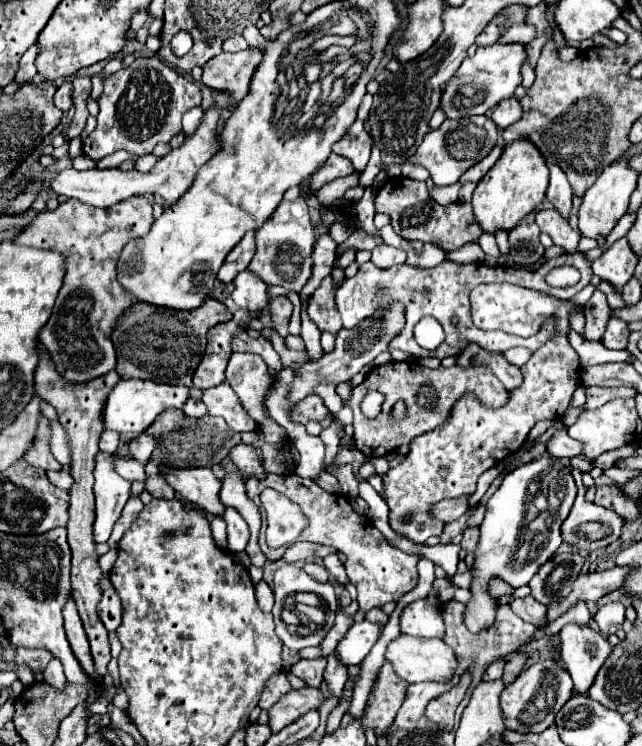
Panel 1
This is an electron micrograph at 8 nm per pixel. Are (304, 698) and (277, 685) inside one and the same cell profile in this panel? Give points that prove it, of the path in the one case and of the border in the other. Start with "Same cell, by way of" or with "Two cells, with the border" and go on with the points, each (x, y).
Two cells, with the border (267, 711), (275, 703), (277, 703), (277, 701), (280, 701), (281, 697), (283, 697), (283, 695), (287, 691), (290, 691), (292, 689)

